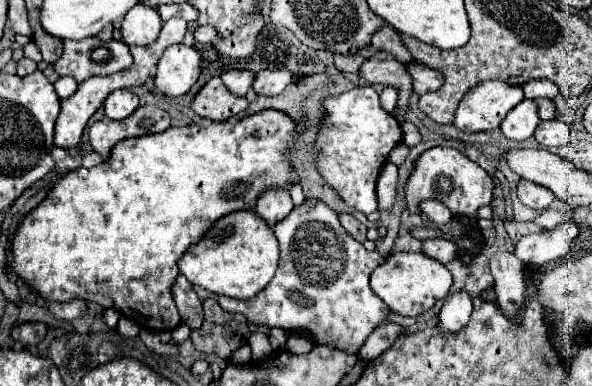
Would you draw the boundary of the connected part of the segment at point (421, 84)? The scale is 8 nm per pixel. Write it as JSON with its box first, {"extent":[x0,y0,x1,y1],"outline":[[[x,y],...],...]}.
{"extent":[407,63,445,95],"outline":[[[409,63],[407,69],[411,71],[411,77],[413,77],[413,91],[419,95],[437,91],[445,83],[445,77],[437,69],[431,69],[427,65]]]}

